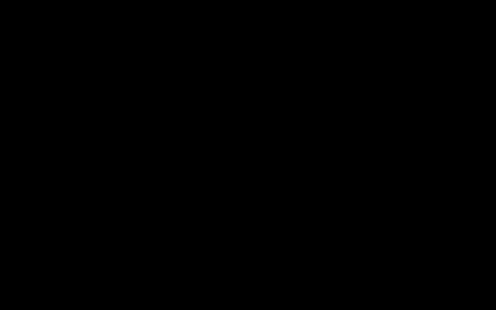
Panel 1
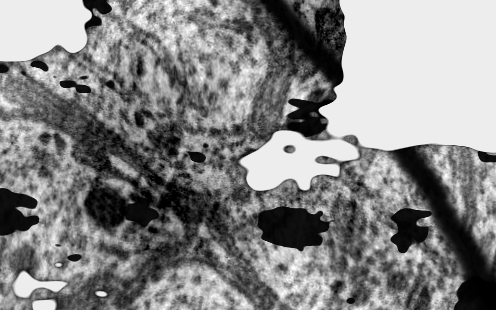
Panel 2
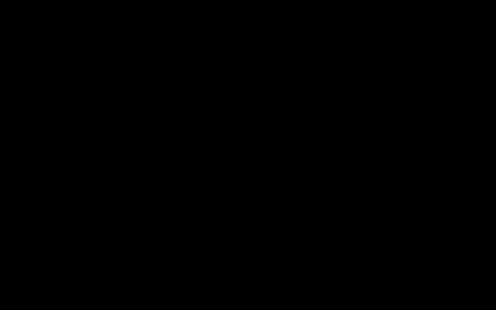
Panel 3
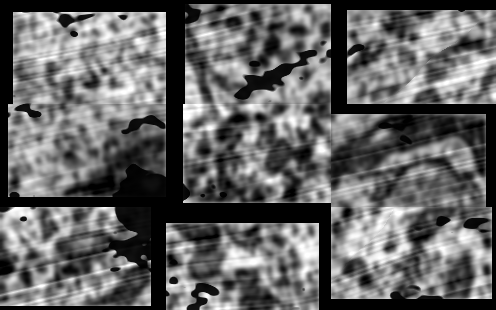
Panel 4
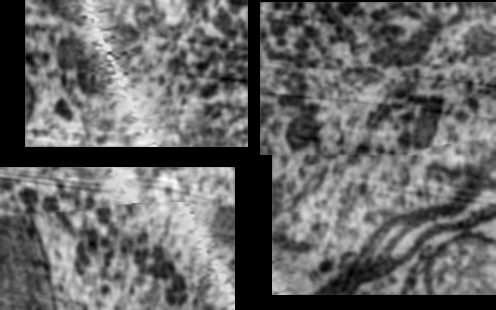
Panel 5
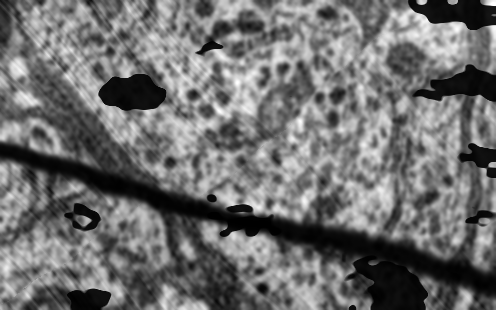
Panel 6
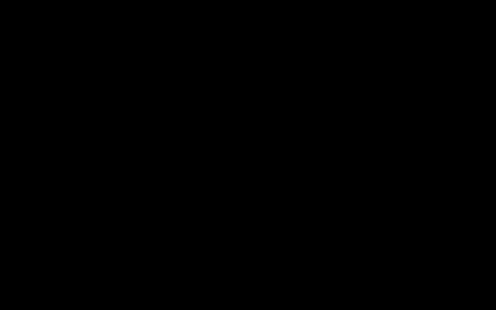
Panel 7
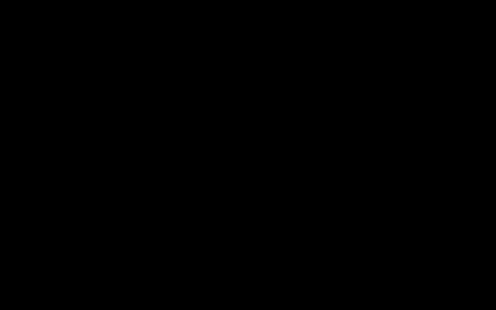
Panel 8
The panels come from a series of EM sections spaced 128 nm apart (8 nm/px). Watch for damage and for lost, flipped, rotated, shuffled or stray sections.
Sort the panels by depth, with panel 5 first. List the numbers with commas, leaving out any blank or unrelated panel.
5, 4, 2, 6

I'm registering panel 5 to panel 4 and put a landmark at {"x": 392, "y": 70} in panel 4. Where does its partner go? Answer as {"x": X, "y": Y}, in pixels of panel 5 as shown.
{"x": 215, "y": 125}

